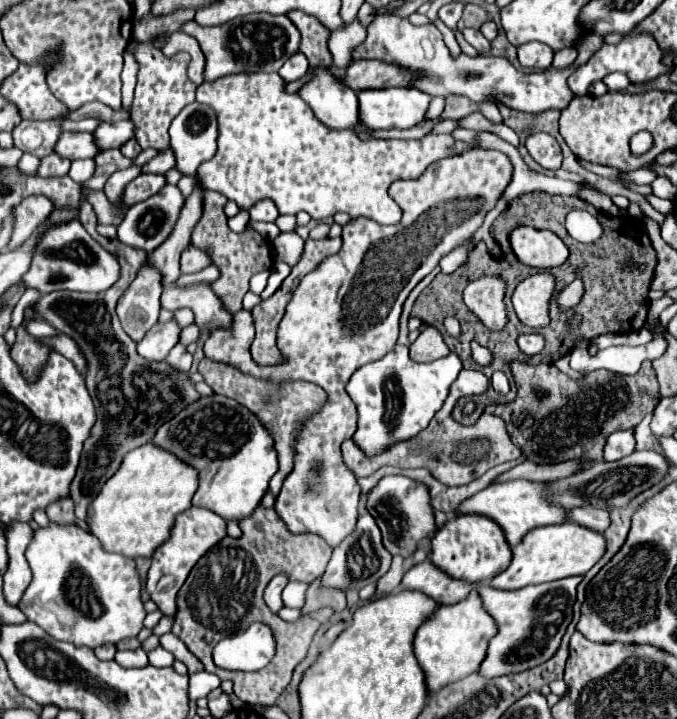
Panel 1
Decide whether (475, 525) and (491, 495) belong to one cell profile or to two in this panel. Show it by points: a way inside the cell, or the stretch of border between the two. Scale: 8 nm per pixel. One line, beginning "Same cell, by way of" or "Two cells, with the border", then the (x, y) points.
Two cells, with the border (454, 515), (478, 515), (490, 518), (490, 520), (493, 520), (500, 526), (506, 537), (506, 542), (511, 547)

